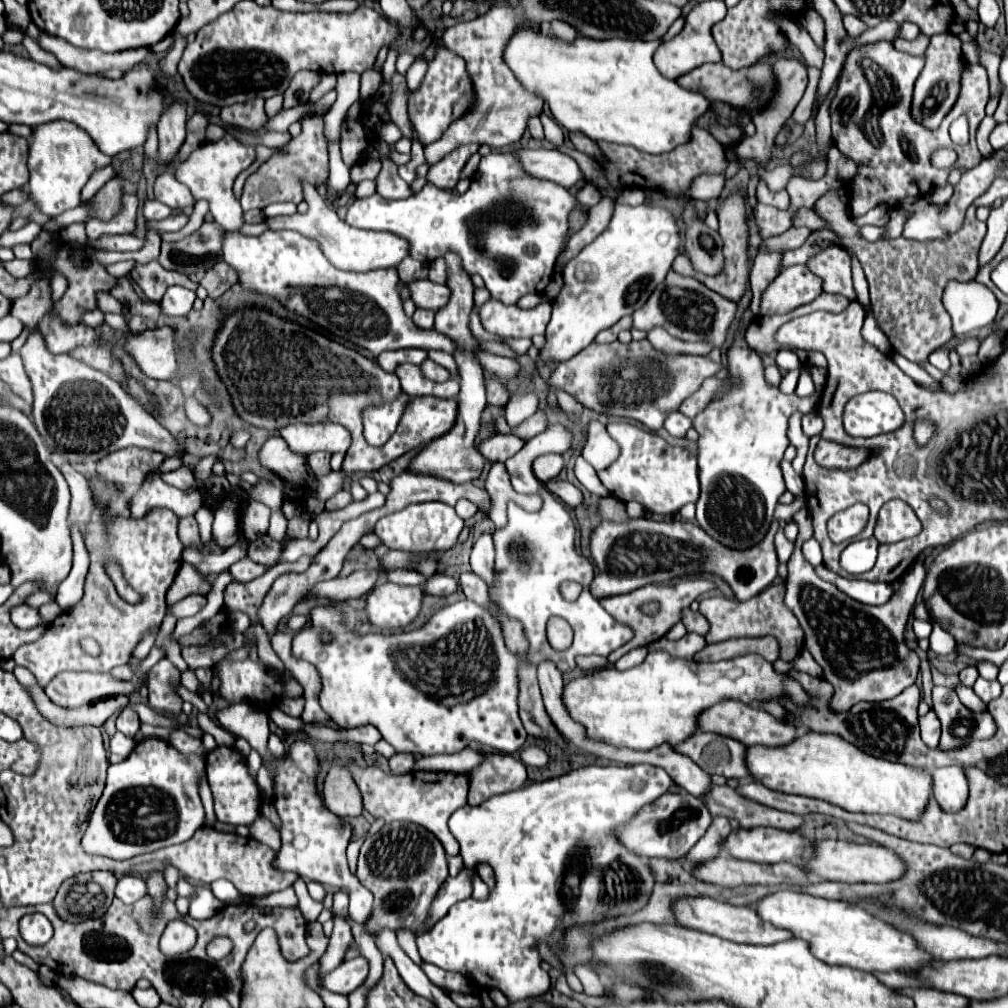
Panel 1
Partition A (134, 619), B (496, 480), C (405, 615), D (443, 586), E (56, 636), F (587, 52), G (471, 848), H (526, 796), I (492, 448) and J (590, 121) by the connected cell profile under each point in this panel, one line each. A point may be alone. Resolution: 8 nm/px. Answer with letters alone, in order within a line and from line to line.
A E
B
C
D
F J
G H
I

